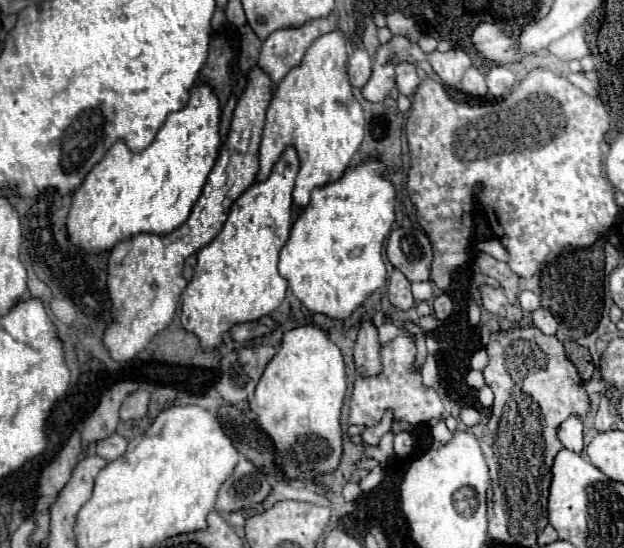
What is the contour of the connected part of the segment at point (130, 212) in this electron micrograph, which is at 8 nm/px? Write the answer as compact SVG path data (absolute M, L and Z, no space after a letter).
M196 83L190 91L190 101L184 109L170 113L162 129L158 131L154 143L144 151L132 153L124 141L116 141L104 155L104 159L86 175L84 183L76 189L72 207L68 213L68 237L74 245L84 251L98 253L112 249L120 239L132 237L136 233L170 233L178 229L190 215L194 203L198 201L202 187L212 171L220 149L220 103L212 95L208 83Z

